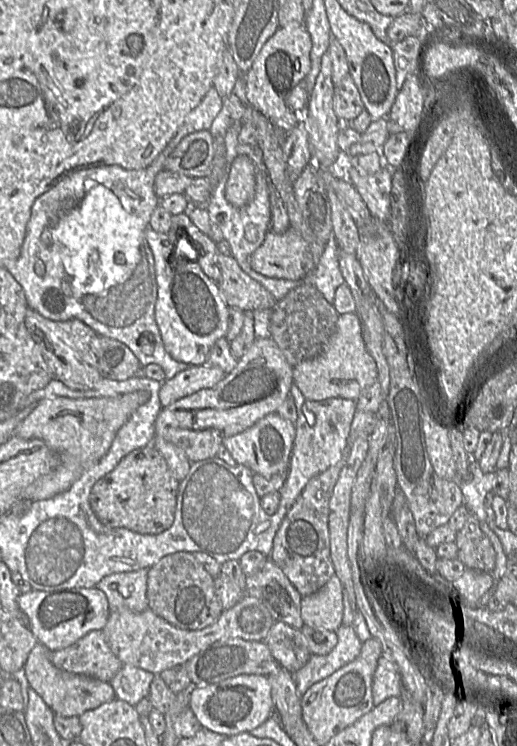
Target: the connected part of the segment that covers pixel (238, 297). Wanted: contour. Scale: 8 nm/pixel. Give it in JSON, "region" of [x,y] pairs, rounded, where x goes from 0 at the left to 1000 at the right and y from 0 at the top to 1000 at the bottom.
{"region":[[[422,339],[424,386],[441,412],[470,418],[528,414],[536,402],[499,377],[474,366],[449,342]]]}

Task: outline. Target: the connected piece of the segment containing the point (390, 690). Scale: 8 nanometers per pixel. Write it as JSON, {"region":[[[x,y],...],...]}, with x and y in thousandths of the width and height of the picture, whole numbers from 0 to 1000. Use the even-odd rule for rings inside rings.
{"region":[[[737,878],[721,906],[723,946],[754,934],[770,934],[778,926],[778,909],[768,891]]]}

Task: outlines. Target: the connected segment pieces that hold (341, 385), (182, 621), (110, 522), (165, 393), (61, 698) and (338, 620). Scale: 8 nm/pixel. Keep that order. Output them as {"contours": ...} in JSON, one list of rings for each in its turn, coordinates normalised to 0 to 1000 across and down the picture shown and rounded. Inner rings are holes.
{"contours":[[[[687,418],[658,421],[650,442],[625,469],[613,477],[567,491],[569,516],[576,519],[588,532],[600,536],[627,536],[644,532],[691,536],[698,525],[725,511],[731,511],[729,491],[725,483],[710,471],[698,432]]],[[[340,740],[317,745],[284,763],[282,802],[284,816],[331,838],[356,845],[398,842],[416,835],[431,819],[416,795],[414,773],[368,740]]],[[[286,597],[246,609],[215,633],[191,642],[176,655],[172,673],[199,704],[298,717],[335,702],[344,650],[309,606]]],[[[397,488],[366,491],[333,508],[321,508],[309,517],[308,535],[313,546],[366,531],[389,521],[416,517],[439,501],[424,492]]],[[[74,862],[56,875],[43,897],[56,921],[85,938],[104,958],[153,961],[170,952],[222,938],[222,928],[211,914],[116,898],[99,889],[97,875],[93,869]]],[[[644,771],[615,792],[582,804],[582,828],[590,839],[650,846],[663,834],[663,786],[656,775]]]]}

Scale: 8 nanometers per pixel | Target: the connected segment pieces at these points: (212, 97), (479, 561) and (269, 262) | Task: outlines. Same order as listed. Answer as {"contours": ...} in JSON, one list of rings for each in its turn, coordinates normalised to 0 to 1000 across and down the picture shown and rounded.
{"contours":[[[[410,114],[387,139],[360,155],[338,182],[356,185],[377,176],[404,174],[429,143],[431,131]]],[[[909,689],[897,705],[884,712],[884,749],[903,763],[950,768],[957,760],[959,743],[946,721],[930,710],[928,700],[921,692]]],[[[563,304],[549,312],[520,308],[505,330],[484,343],[484,357],[509,370],[557,375],[582,375],[609,358],[592,323]]]]}

